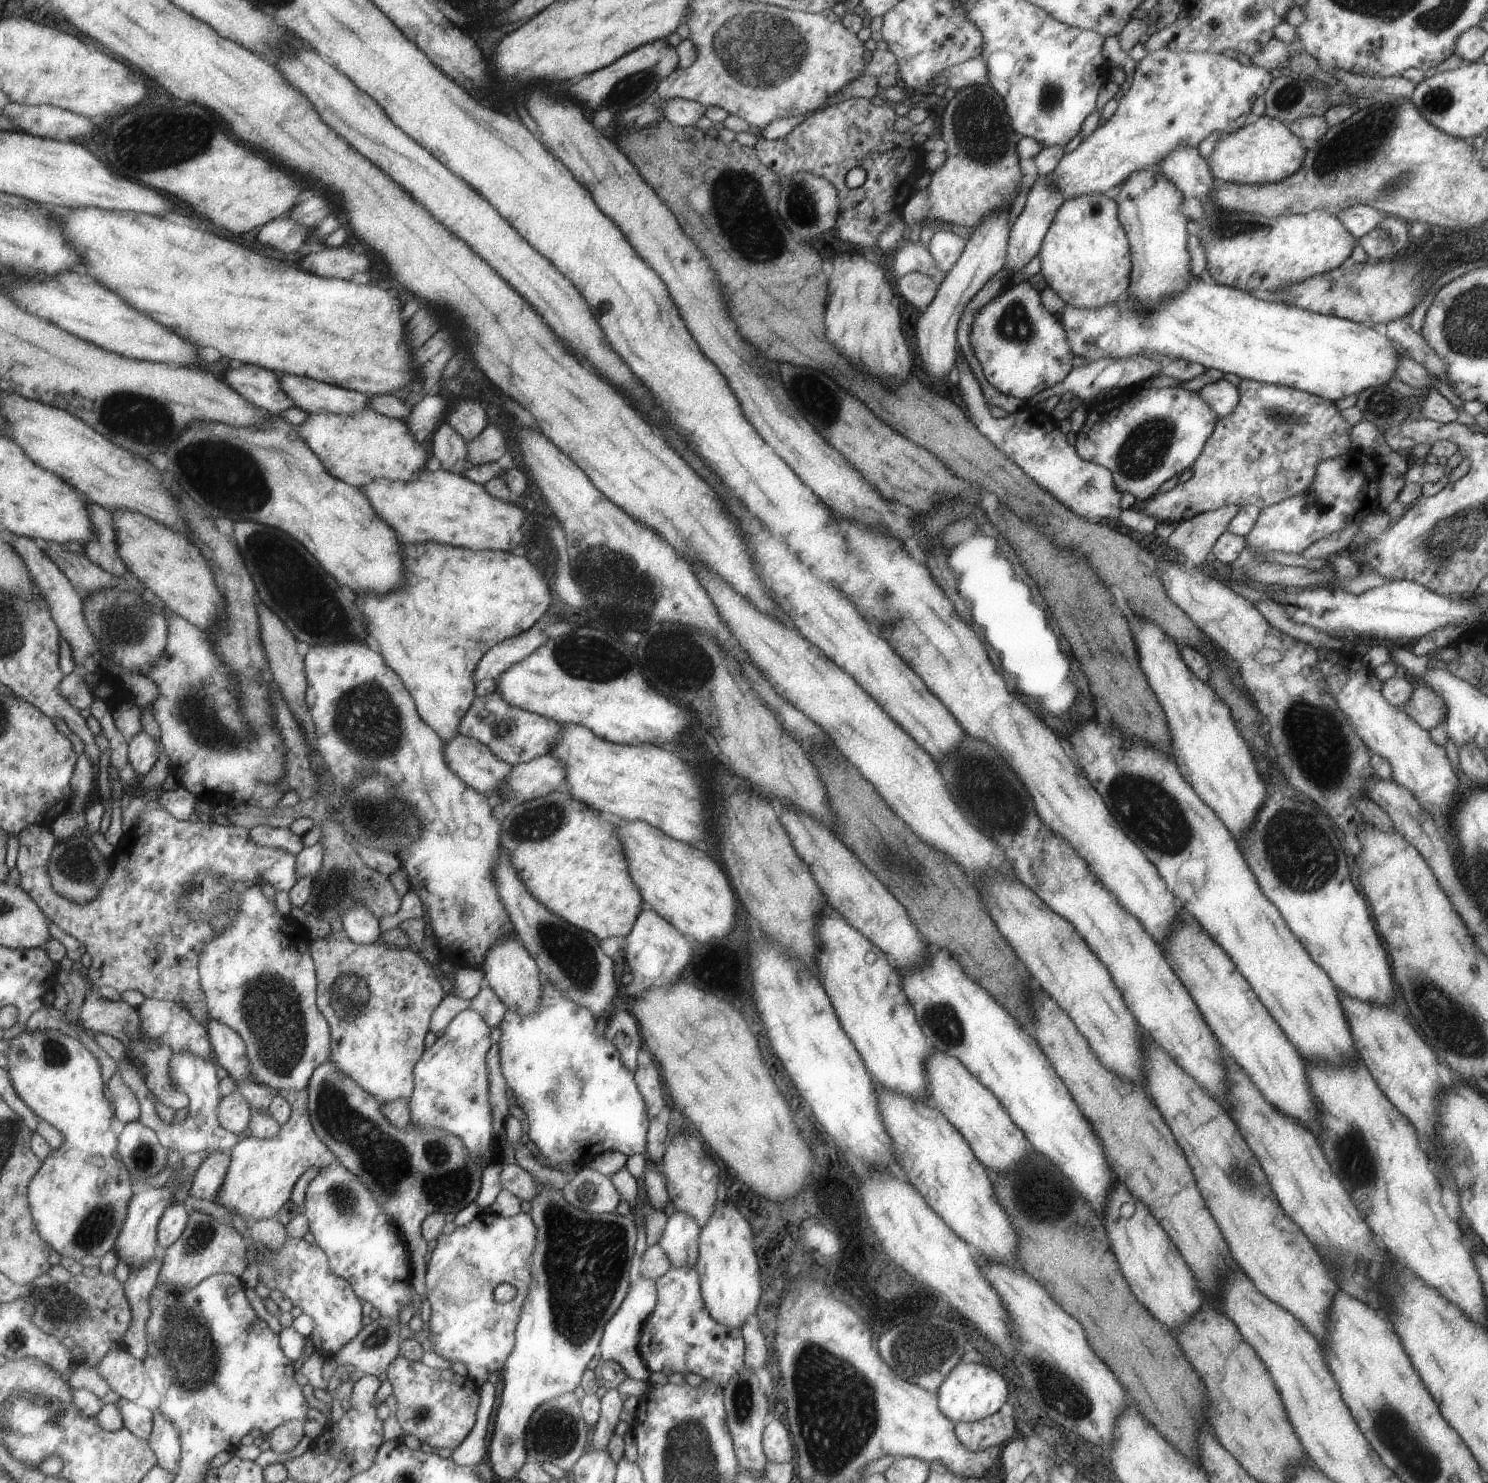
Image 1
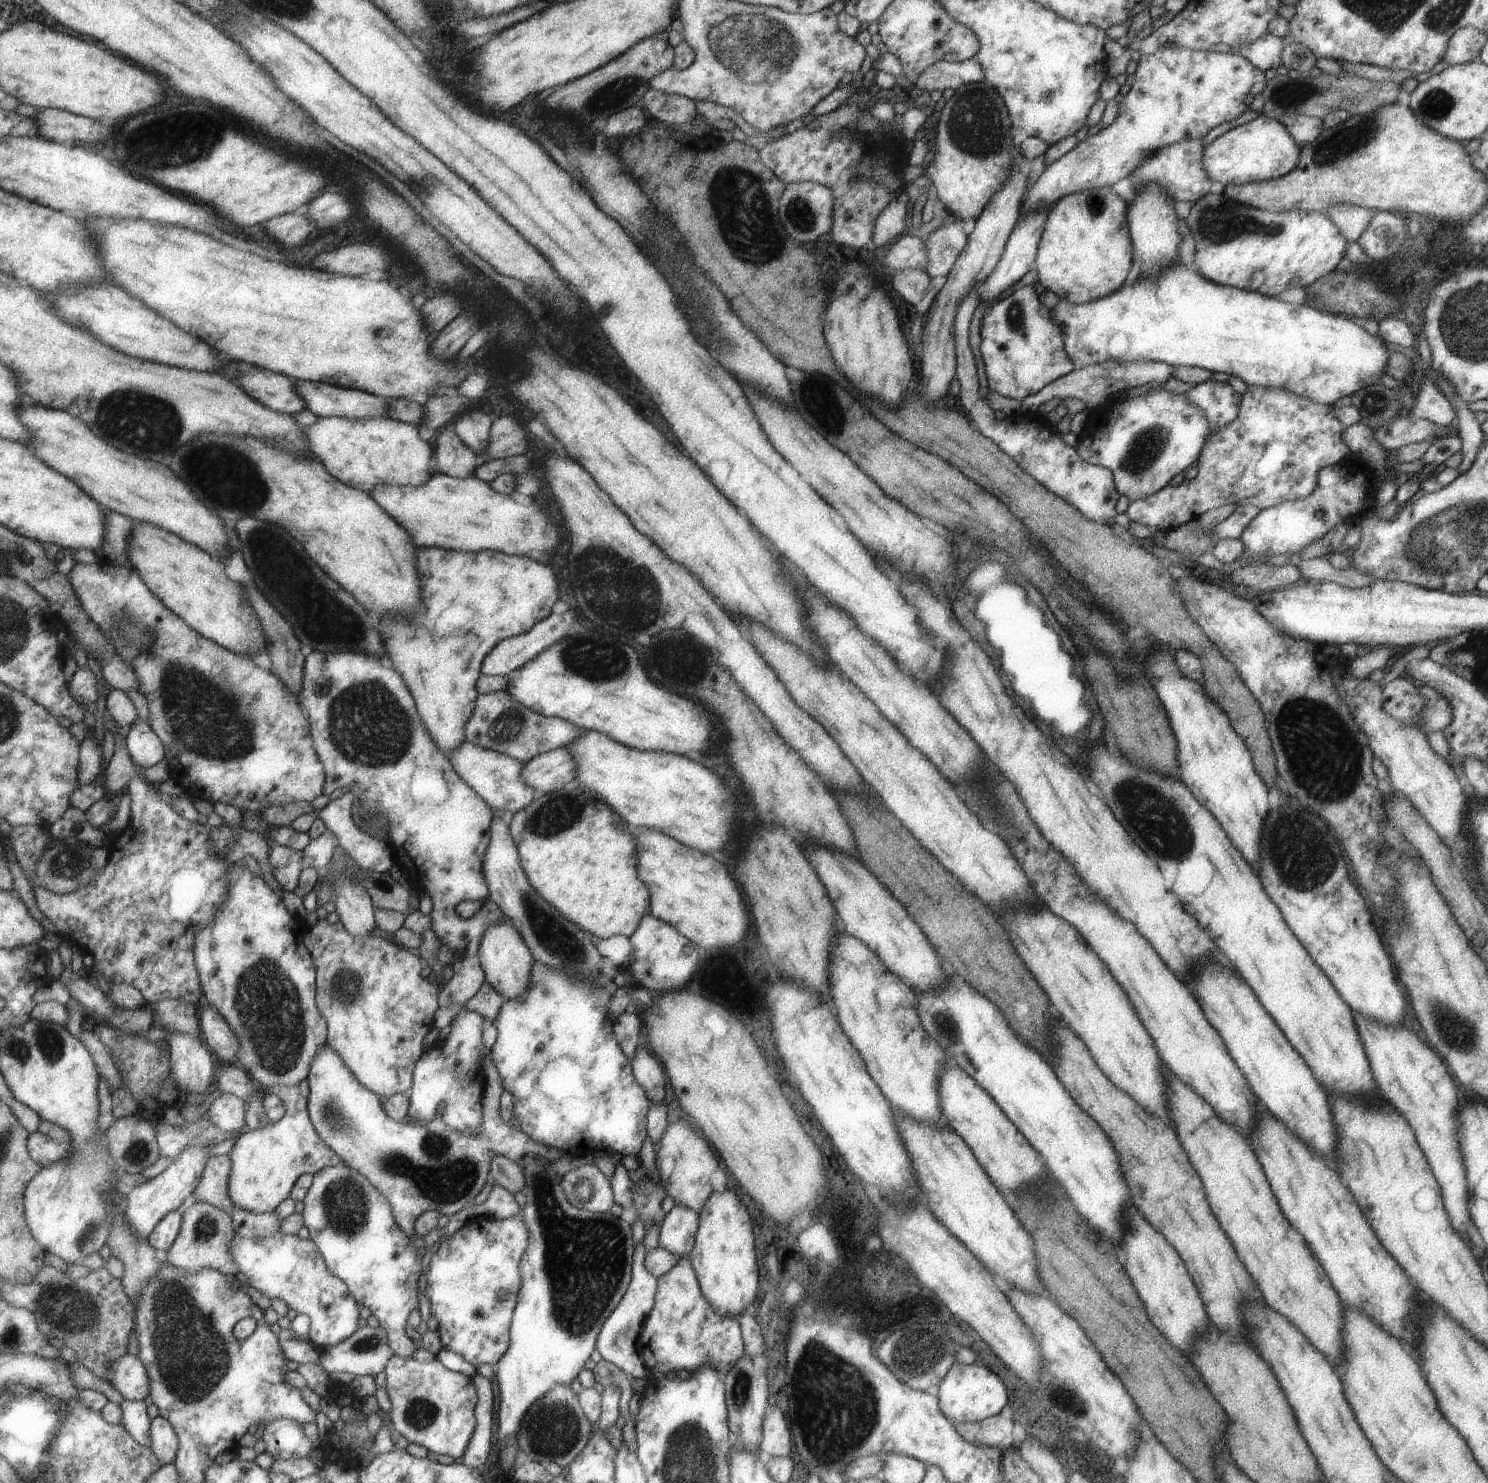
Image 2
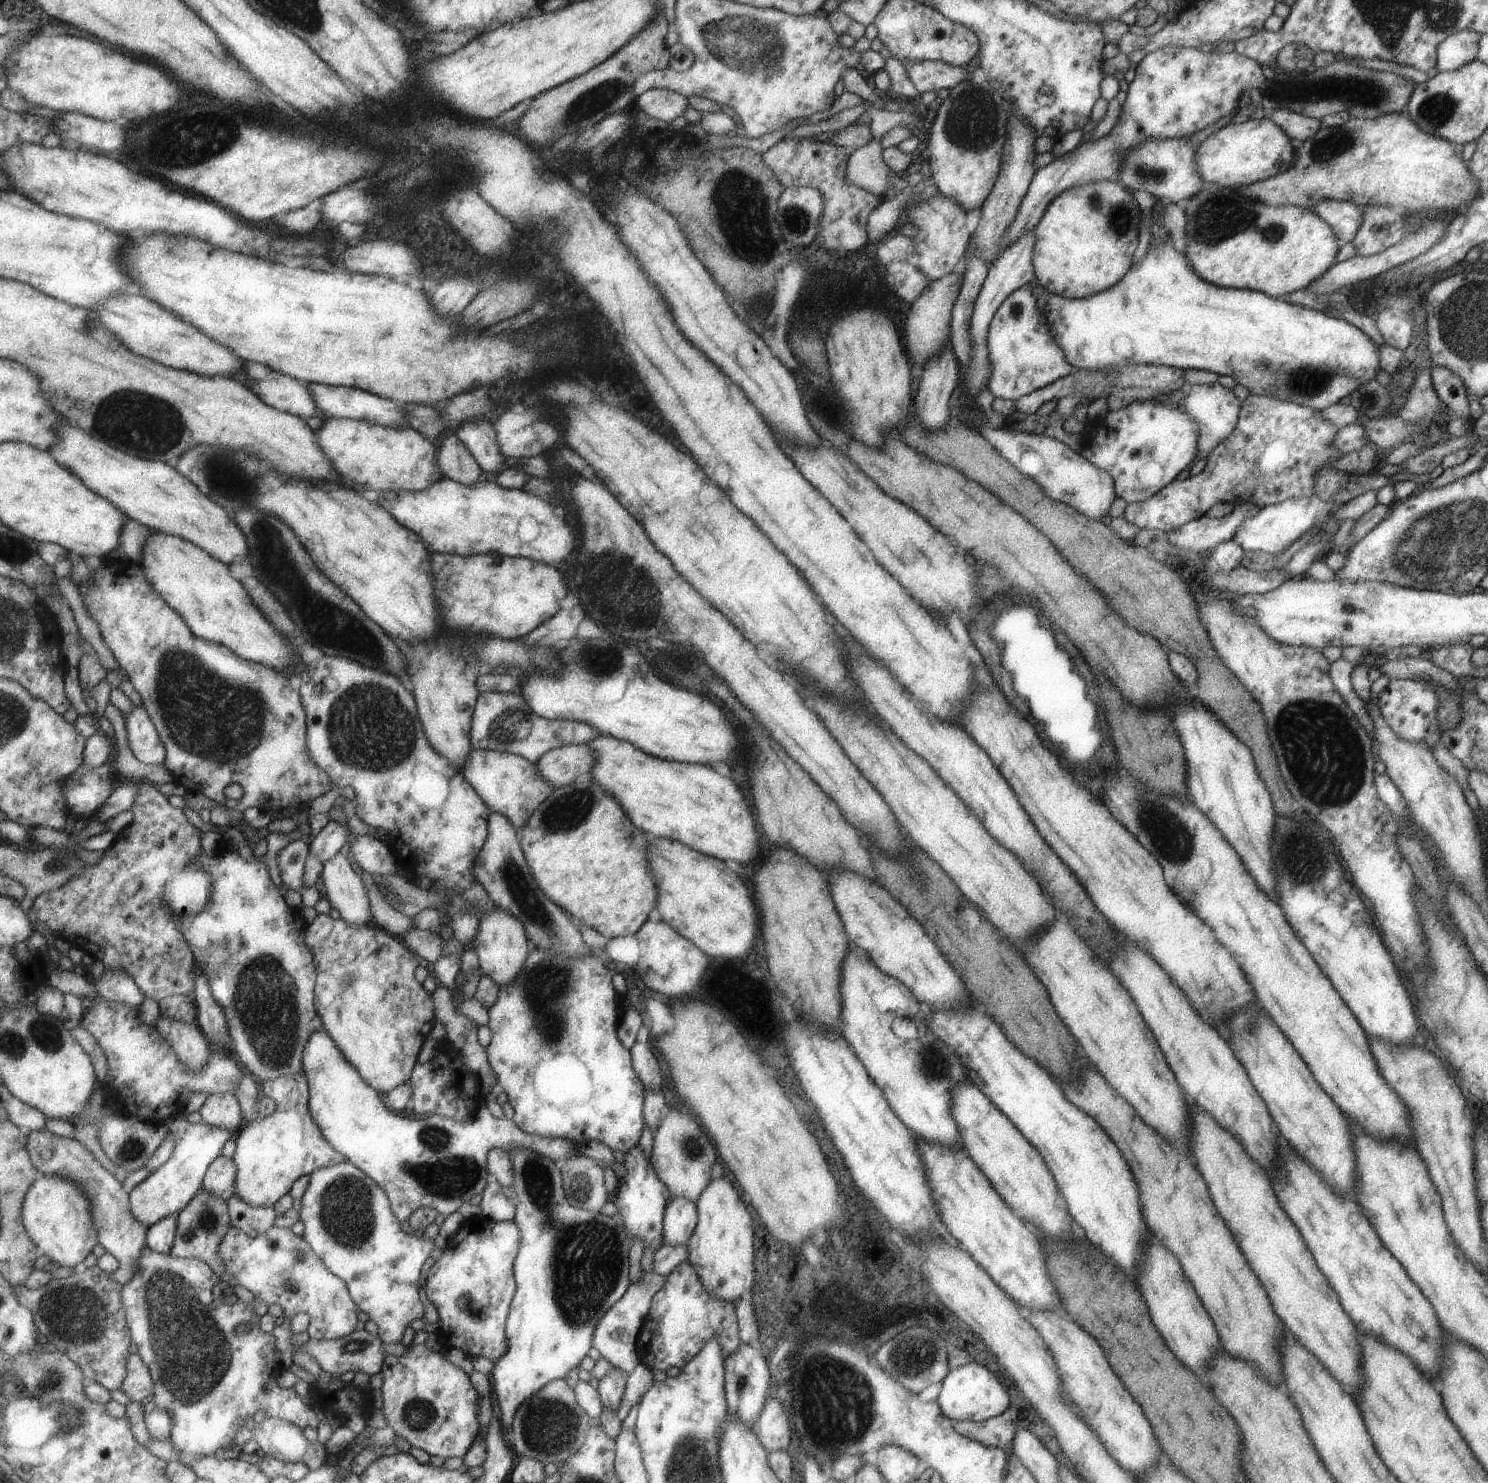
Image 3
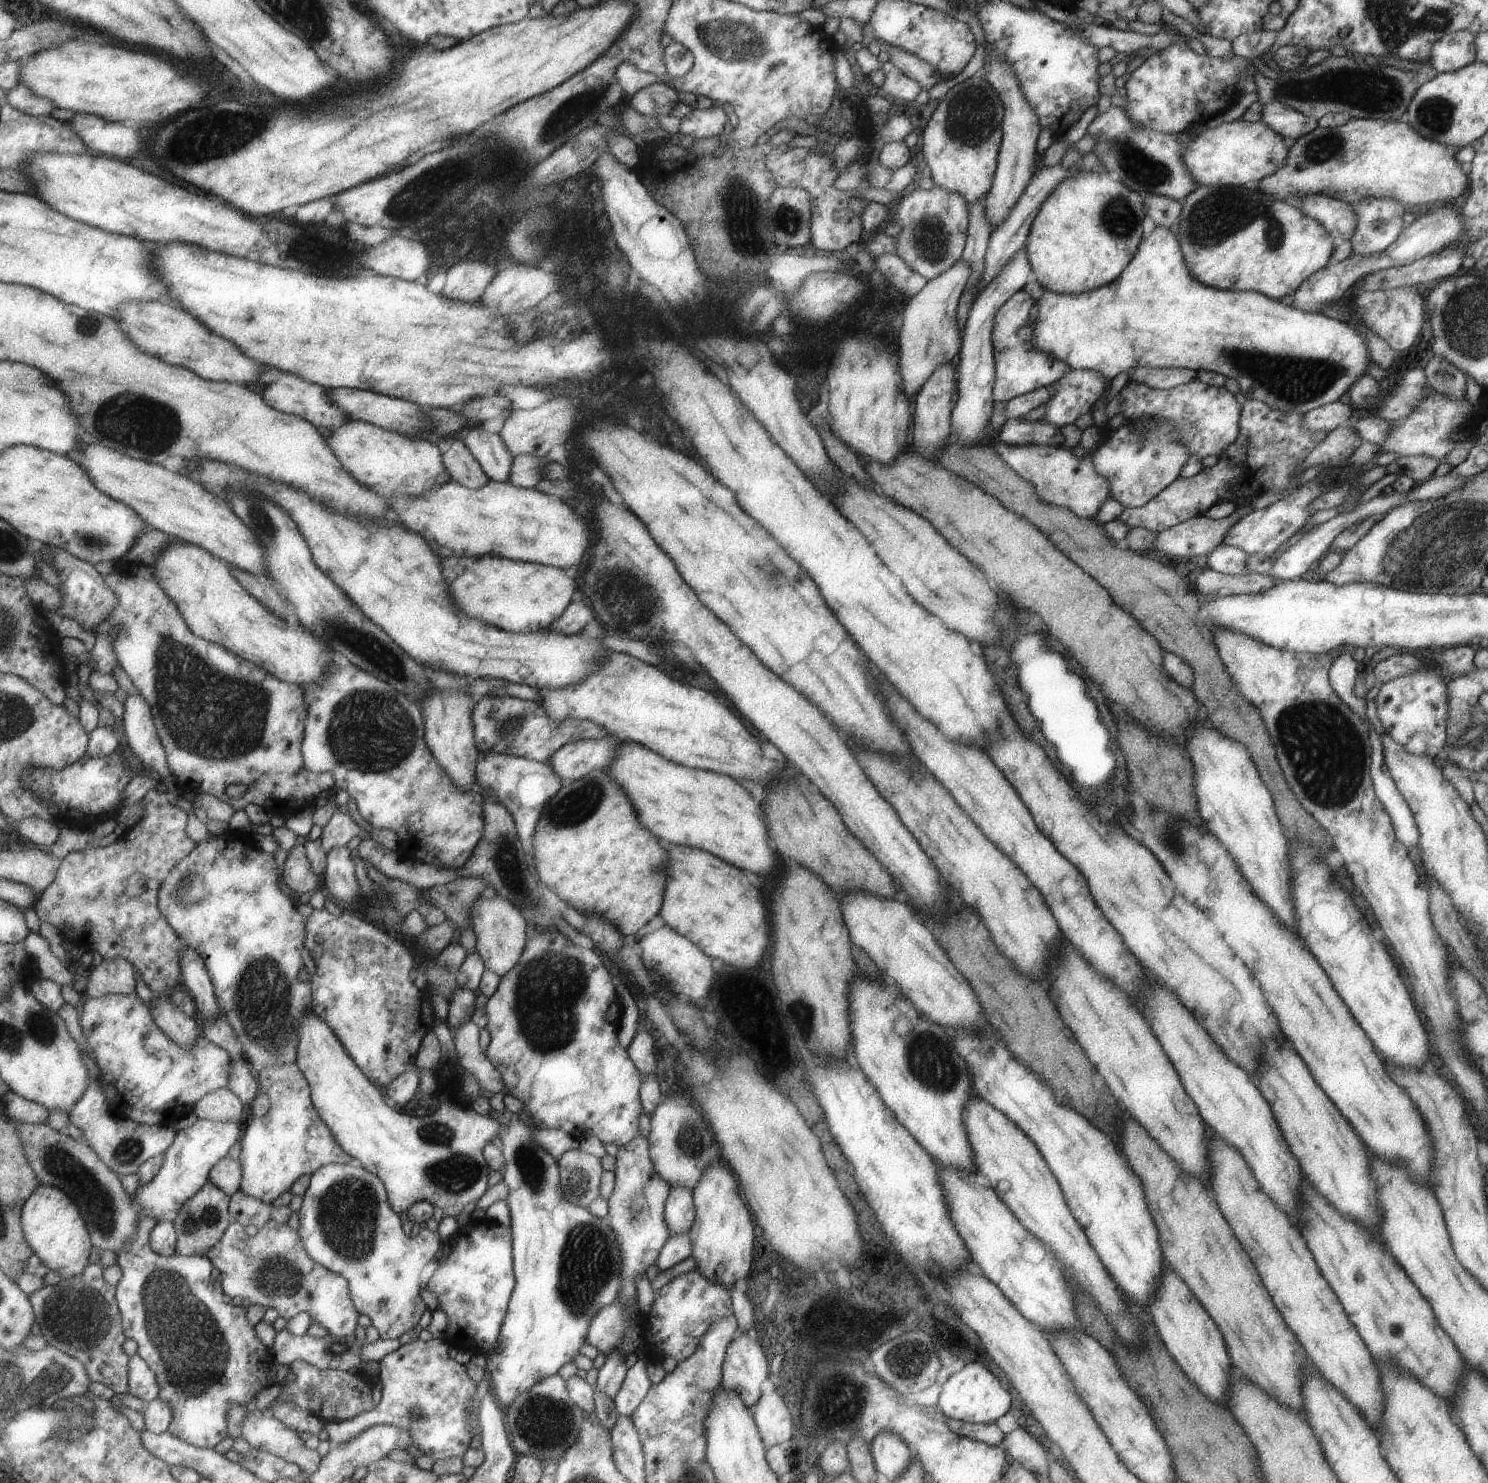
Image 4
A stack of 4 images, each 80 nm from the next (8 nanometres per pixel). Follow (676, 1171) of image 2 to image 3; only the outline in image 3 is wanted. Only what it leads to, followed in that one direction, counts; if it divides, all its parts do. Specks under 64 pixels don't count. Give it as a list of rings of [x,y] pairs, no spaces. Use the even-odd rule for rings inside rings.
[[[684,1107],[669,1112],[652,1132],[652,1153],[649,1162],[657,1178],[669,1189],[672,1197],[683,1197],[695,1204],[703,1189],[709,1184],[711,1166],[715,1164],[715,1148],[697,1118]]]

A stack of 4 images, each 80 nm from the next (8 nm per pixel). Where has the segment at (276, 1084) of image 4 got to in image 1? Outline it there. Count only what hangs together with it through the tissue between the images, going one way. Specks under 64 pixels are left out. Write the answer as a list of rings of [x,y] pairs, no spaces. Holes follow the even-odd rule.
[[[307,1087],[303,1091],[296,1091],[296,1090],[287,1090],[287,1089],[281,1089],[280,1094],[284,1097],[287,1097],[287,1100],[291,1103],[292,1106],[292,1117],[287,1124],[284,1124],[282,1126],[280,1135],[276,1139],[258,1139],[255,1136],[247,1137],[246,1139],[243,1139],[241,1143],[239,1143],[231,1152],[232,1157],[232,1163],[229,1167],[229,1172],[227,1172],[224,1185],[220,1188],[219,1194],[216,1196],[216,1202],[219,1203],[223,1208],[229,1211],[232,1211],[236,1214],[241,1215],[244,1219],[257,1219],[257,1220],[263,1220],[263,1219],[273,1219],[278,1216],[278,1214],[281,1212],[281,1209],[287,1202],[292,1200],[292,1192],[294,1191],[294,1188],[297,1184],[297,1181],[307,1172],[311,1167],[317,1167],[319,1168],[319,1171],[323,1170],[325,1167],[331,1166],[331,1165],[339,1165],[340,1160],[337,1158],[337,1155],[316,1135],[316,1128],[313,1126],[313,1121],[310,1117],[310,1090],[309,1087]]]

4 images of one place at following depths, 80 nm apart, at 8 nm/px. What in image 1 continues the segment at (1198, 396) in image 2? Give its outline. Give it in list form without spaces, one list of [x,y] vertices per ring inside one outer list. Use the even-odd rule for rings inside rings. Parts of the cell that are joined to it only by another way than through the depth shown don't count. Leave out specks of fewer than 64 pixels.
[[[1223,378],[1203,385],[1197,392],[1211,407],[1217,419],[1228,415],[1238,401],[1238,388]]]

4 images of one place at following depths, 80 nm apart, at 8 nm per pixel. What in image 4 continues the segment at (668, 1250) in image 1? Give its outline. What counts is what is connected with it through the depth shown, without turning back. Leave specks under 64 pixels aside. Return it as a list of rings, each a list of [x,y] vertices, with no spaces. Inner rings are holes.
[[[671,1187],[664,1204],[663,1216],[669,1237],[688,1234],[694,1221],[692,1192],[685,1187]]]

